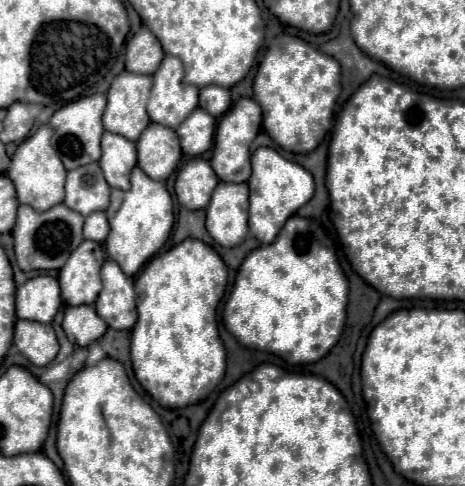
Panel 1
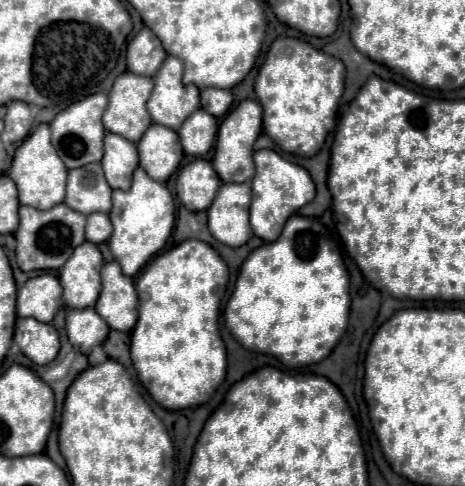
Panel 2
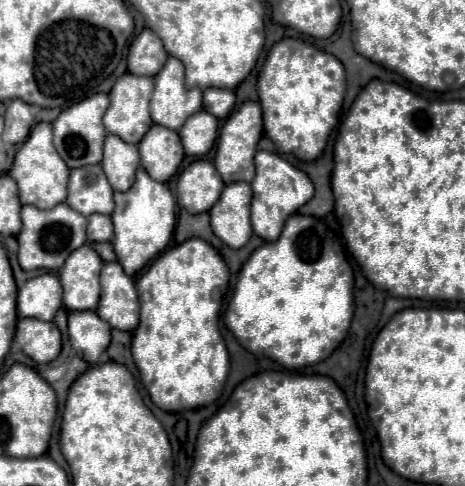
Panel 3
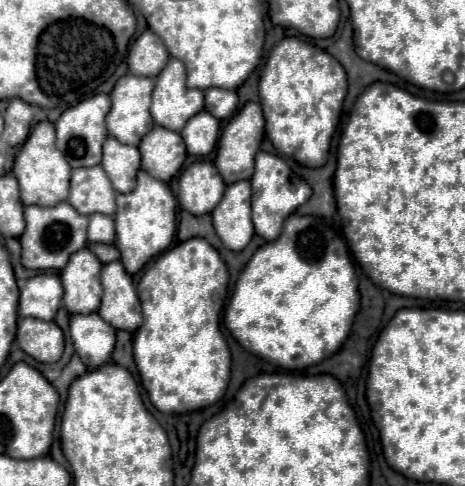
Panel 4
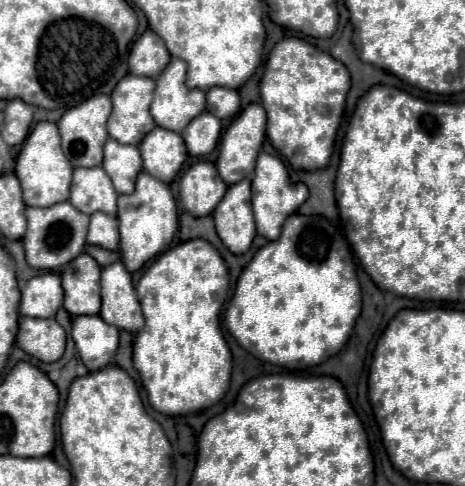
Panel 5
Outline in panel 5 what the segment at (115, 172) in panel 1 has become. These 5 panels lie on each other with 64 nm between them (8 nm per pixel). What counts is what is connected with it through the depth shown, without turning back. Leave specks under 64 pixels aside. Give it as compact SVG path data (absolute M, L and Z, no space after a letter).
M112 138L104 144L104 162L102 168L110 176L118 194L134 192L136 176L142 170L142 158L136 146L120 144Z

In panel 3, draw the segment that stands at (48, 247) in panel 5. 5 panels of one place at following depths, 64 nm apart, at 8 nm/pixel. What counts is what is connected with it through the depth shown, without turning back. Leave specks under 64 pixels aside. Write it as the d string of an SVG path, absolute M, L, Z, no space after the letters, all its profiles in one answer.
M58 204L50 210L40 210L36 206L22 206L22 230L18 232L18 262L22 270L58 270L64 260L86 242L86 216L68 208L68 204Z

